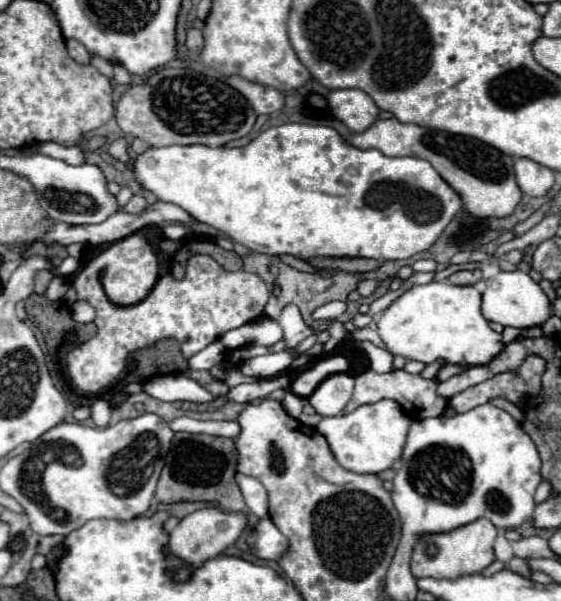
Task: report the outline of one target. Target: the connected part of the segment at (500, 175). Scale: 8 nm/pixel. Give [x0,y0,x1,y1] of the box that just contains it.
[348,118,522,218]

